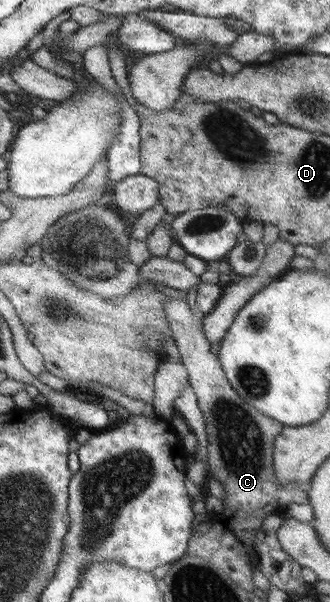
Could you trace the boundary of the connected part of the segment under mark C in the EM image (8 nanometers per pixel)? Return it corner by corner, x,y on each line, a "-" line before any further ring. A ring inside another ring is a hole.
168,298
168,304
165,306
166,319
169,320
170,330
172,332
172,341
176,344
182,366
187,371
188,384
195,393
196,401
205,421
205,435
207,435
207,465
209,465
209,474
219,482
223,489
223,498
221,505
223,508
219,514
223,516
259,516
259,518
239,518
233,524
225,522
223,528
233,532
247,532
247,530
260,530
262,520
275,512
279,506
286,506
290,503
303,504
308,503
308,491
310,484
279,484
276,472
273,472
273,442
280,436
282,426
273,420
273,417
265,416
255,407
246,403
231,387
218,358
209,351
209,343
203,336
201,318
196,318
190,311
190,305
186,300
180,298

